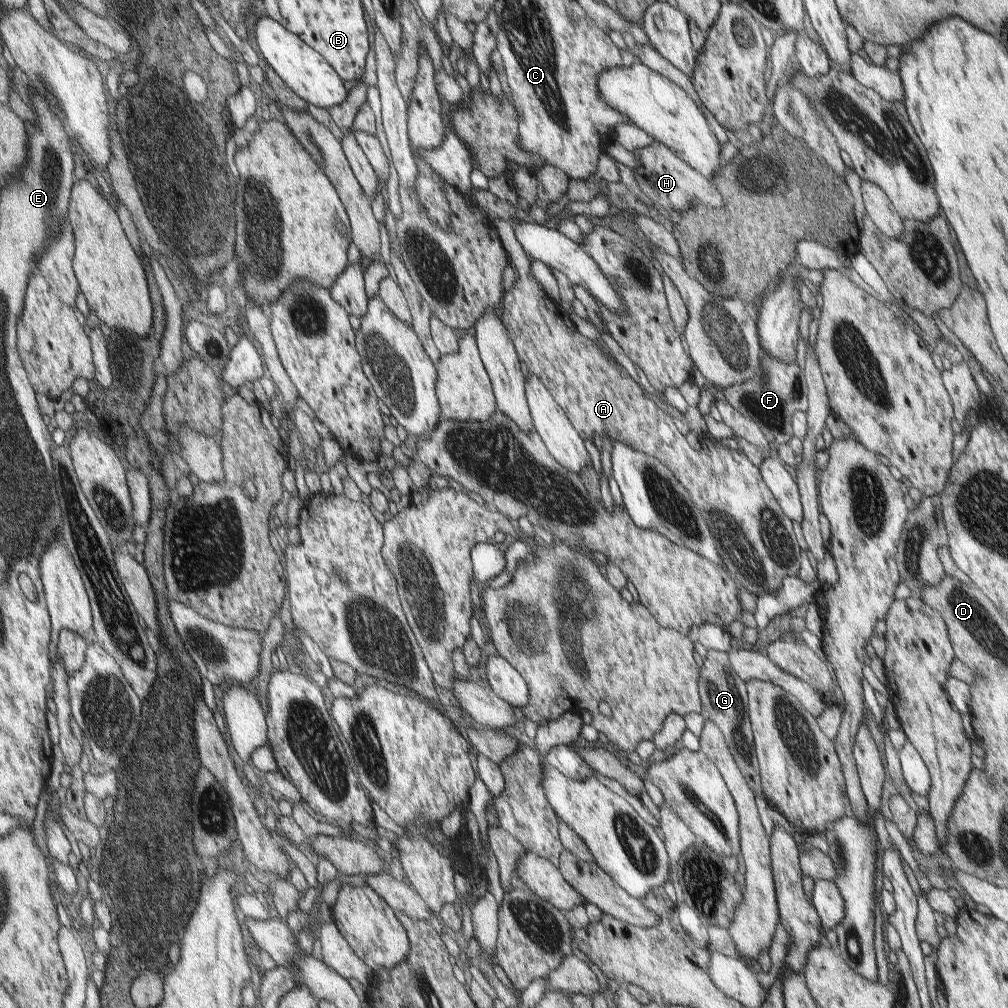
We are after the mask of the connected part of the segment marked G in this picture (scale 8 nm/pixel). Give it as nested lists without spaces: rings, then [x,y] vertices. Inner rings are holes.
[[[707,649],[703,659],[703,670],[699,670],[699,694],[703,694],[703,710],[699,714],[703,720],[711,720],[721,732],[739,772],[751,788],[753,794],[759,794],[759,776],[757,776],[757,760],[753,746],[753,733],[747,718],[747,691],[745,682],[729,669],[727,653]]]

